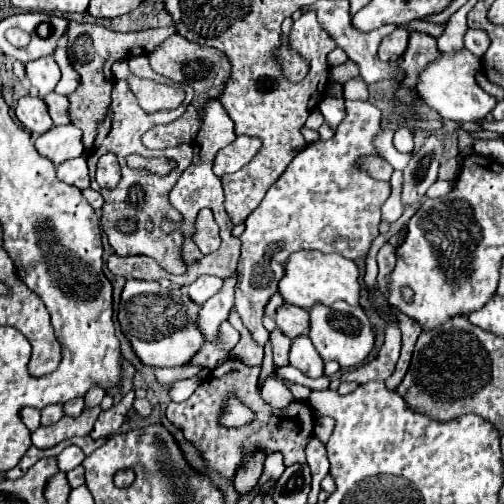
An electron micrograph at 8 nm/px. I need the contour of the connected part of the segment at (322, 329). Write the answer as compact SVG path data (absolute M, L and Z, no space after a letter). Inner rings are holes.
M337 301L331 307L315 305L309 313L311 313L309 339L313 341L313 347L325 361L331 359L331 361L337 361L343 369L349 369L363 363L373 351L375 335L371 329L371 321L361 307L353 307L349 303Z

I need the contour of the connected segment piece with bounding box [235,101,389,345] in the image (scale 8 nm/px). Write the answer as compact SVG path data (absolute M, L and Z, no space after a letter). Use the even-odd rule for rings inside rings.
M345 101L345 113L335 137L307 145L289 163L259 207L247 217L245 231L239 237L243 247L237 267L235 309L259 345L269 339L261 319L271 295L277 293L291 253L317 249L359 259L367 255L371 241L379 235L381 207L389 197L389 183L373 179L359 163L365 157L379 157L373 141L381 133L381 111L369 101Z

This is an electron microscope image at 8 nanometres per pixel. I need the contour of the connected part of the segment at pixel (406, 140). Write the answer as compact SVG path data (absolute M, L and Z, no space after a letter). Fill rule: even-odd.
M397 131L393 137L393 145L401 153L411 153L413 151L413 133L411 131Z

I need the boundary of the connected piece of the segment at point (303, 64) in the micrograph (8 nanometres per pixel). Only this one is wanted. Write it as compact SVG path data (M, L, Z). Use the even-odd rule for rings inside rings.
M287 17L281 26L282 44L281 51L279 51L279 61L281 61L281 65L283 65L283 73L285 73L285 77L287 77L289 81L301 81L301 79L307 75L309 67L307 67L307 61L305 61L295 49L289 49L289 45L287 45L291 27L293 27L293 19ZM285 25L289 25L289 27L285 29Z

